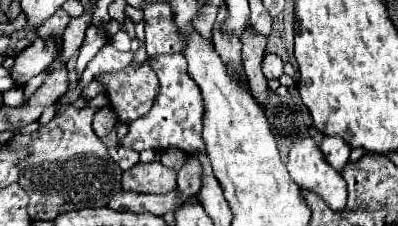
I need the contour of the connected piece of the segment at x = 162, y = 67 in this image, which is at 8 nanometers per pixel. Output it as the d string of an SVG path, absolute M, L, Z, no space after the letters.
M165 54L151 58L151 68L159 76L159 94L155 98L153 108L147 116L141 116L129 124L129 134L123 140L125 148L133 148L137 152L141 150L169 150L179 148L185 154L205 154L205 142L203 142L203 114L205 104L201 90L197 88L195 80L187 74L187 60L181 54Z

